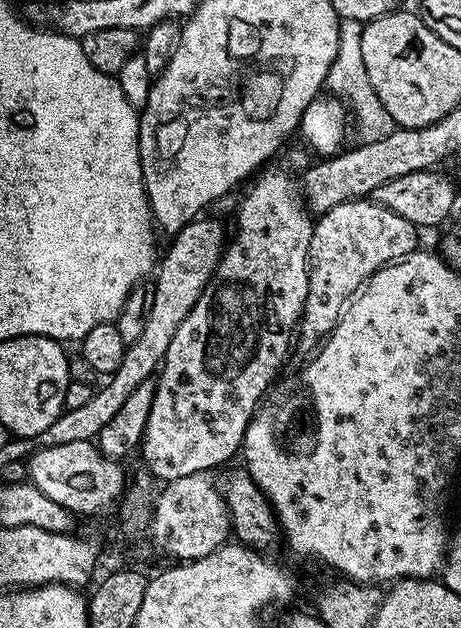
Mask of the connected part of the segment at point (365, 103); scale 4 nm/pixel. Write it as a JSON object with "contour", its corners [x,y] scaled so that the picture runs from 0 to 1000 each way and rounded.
{"contour":[[[742,32],[733,41],[733,84],[707,119],[705,139],[731,158],[751,167],[764,186],[764,204],[777,209],[774,221],[783,228],[816,226],[824,220],[842,220],[857,207],[850,182],[833,175],[833,162],[816,156],[816,143],[807,143],[807,131],[798,131],[798,111],[790,111],[790,86],[781,81],[785,59],[783,32]]]}

